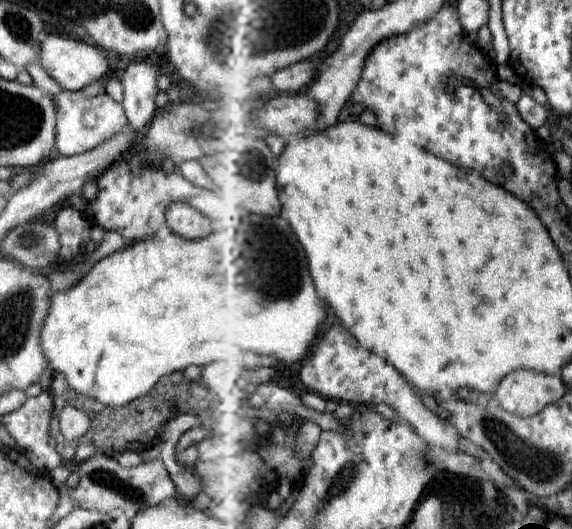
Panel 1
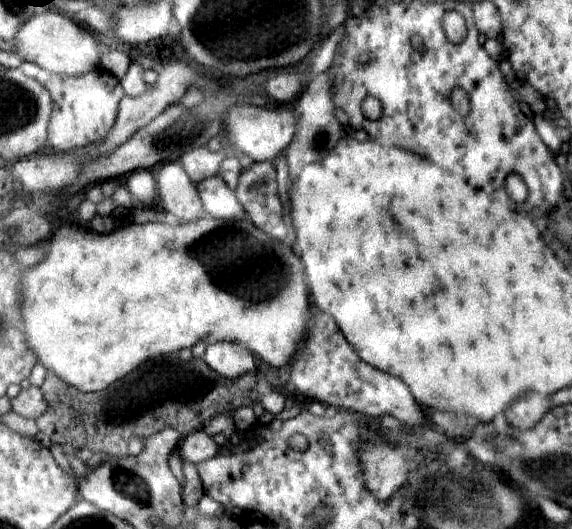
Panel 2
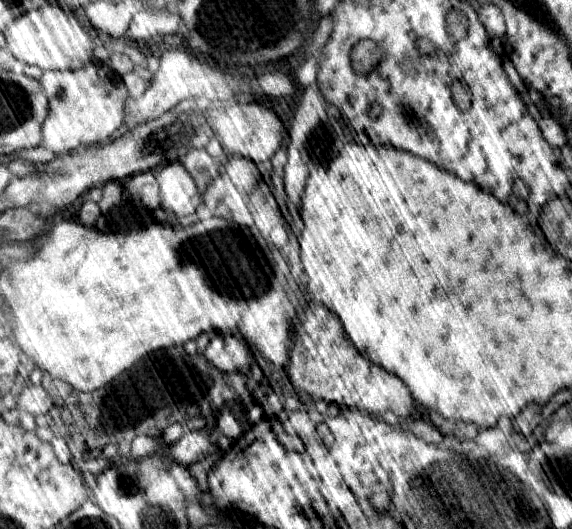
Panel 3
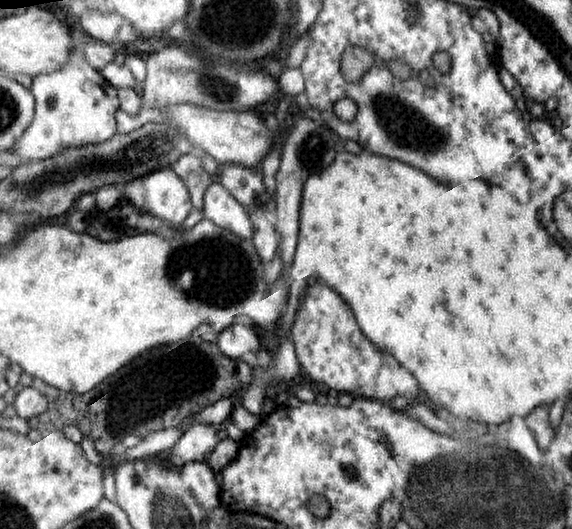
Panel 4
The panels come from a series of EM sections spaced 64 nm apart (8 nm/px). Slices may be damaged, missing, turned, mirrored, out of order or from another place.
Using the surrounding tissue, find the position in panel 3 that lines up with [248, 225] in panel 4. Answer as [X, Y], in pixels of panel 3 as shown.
[258, 219]

